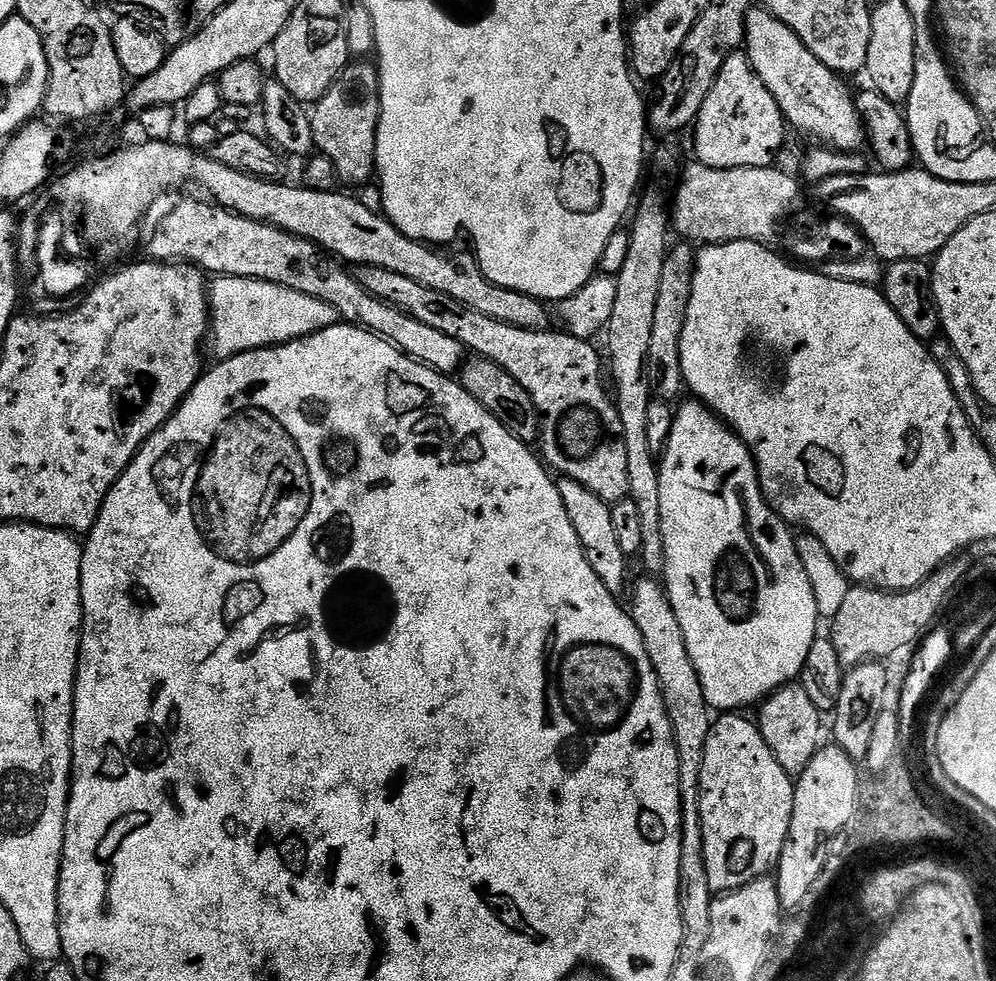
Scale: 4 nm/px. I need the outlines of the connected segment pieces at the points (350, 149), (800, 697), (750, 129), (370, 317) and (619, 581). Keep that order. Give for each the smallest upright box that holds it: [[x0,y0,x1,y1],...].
[[311,62,380,184],[758,682,822,778],[696,51,786,170],[148,199,466,374],[556,478,630,597]]

